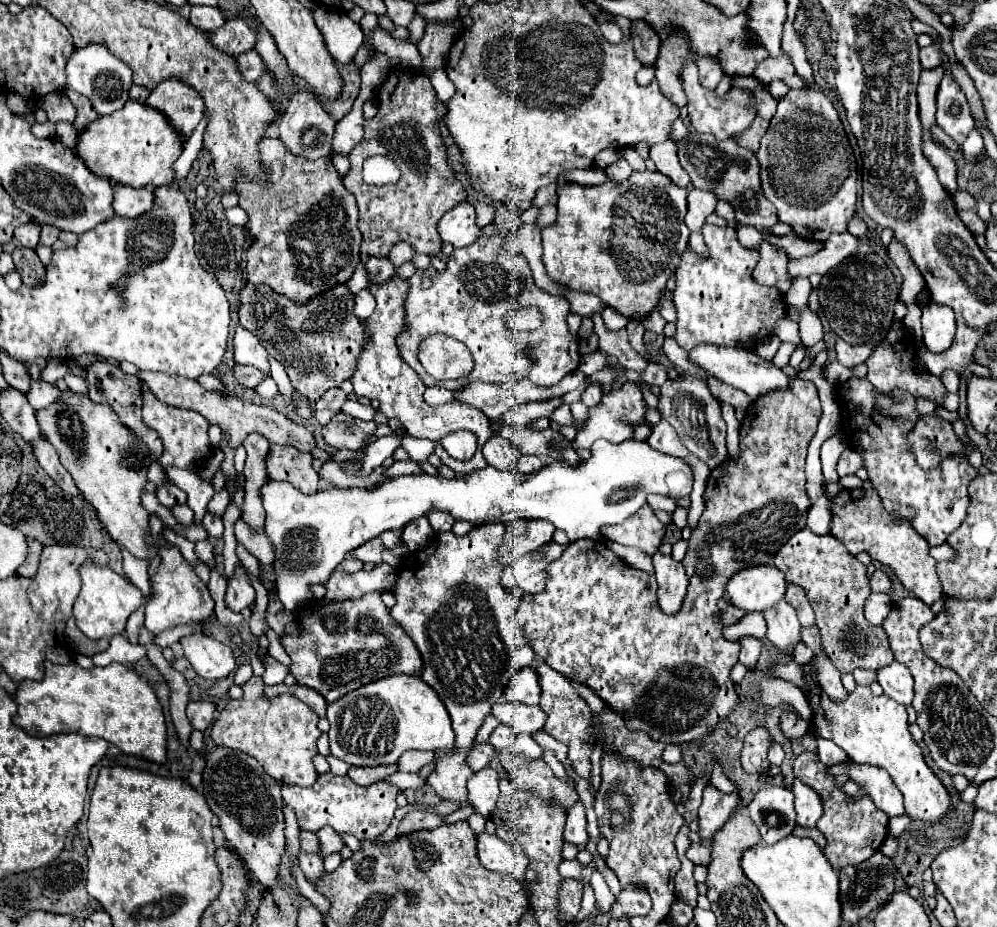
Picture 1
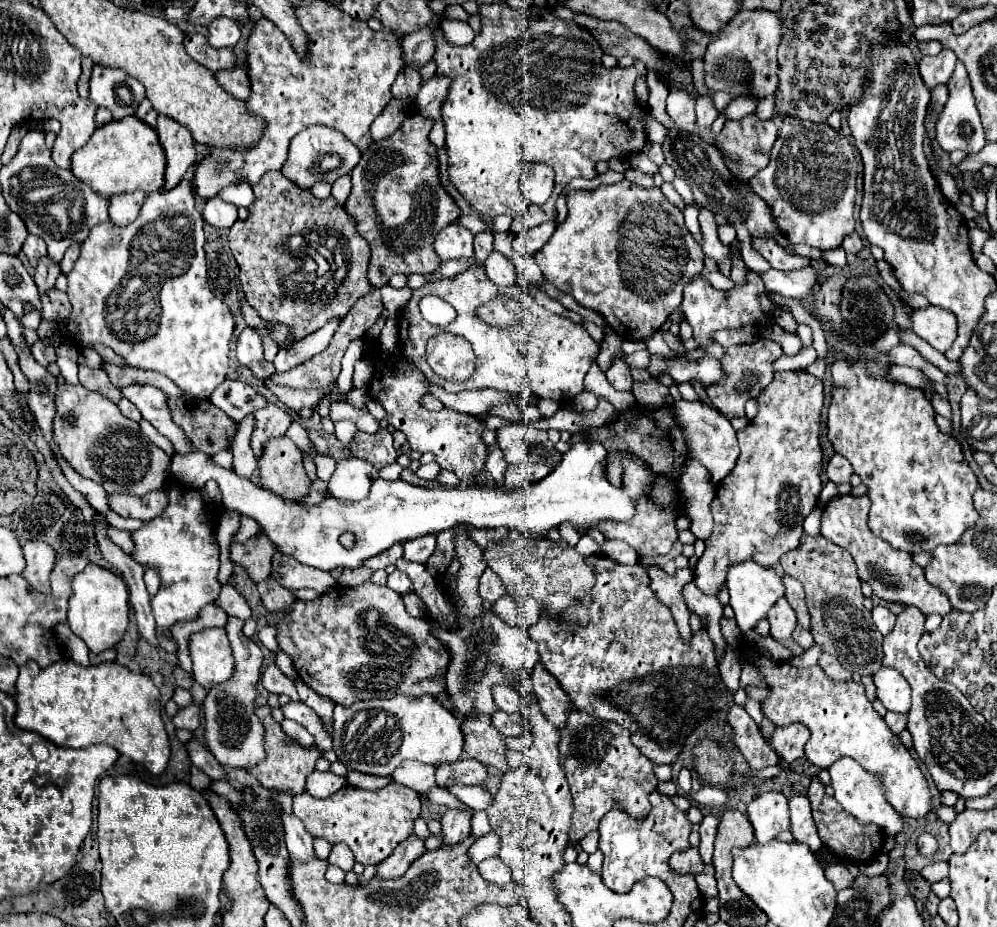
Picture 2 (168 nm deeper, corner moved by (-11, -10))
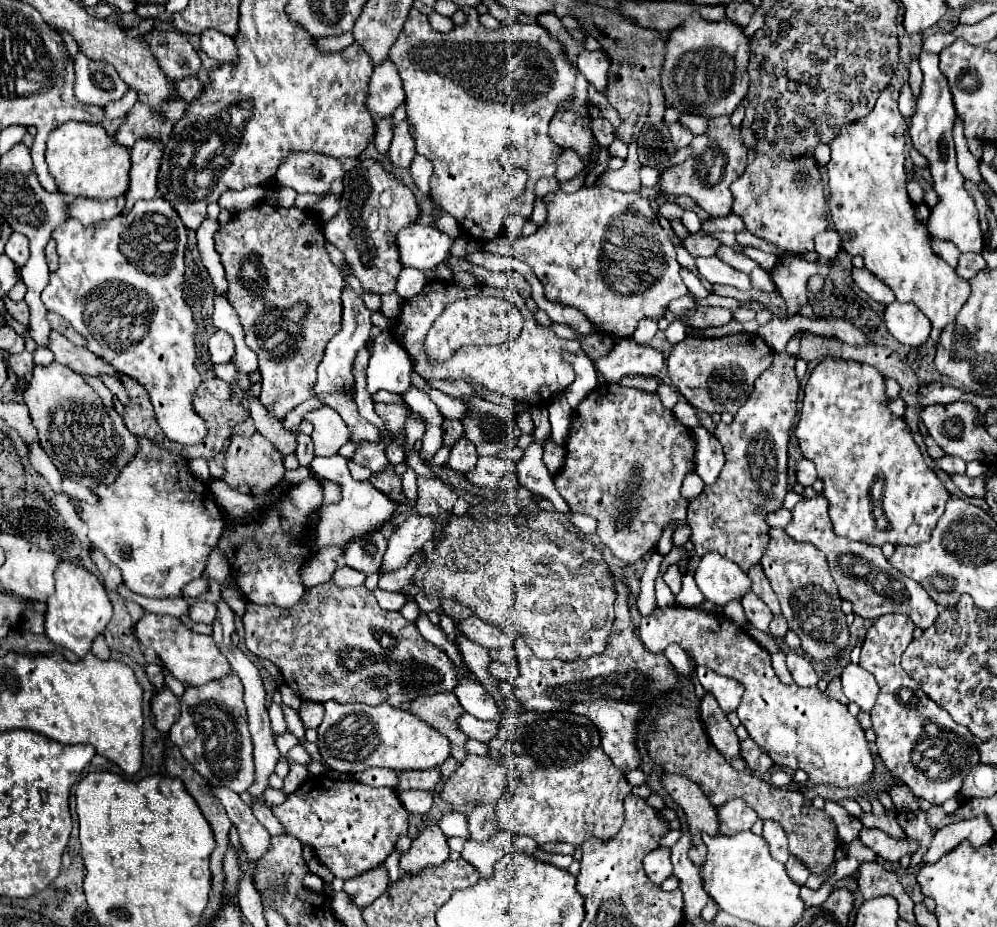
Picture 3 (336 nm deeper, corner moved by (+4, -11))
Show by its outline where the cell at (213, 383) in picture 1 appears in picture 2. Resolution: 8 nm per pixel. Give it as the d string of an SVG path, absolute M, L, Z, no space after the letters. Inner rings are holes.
M226 379L212 392L210 402L240 422L246 414L262 408L266 398L244 382Z

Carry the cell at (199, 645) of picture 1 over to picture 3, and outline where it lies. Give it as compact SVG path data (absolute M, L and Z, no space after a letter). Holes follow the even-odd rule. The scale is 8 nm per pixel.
M145 613L143 619L135 625L135 633L141 641L141 645L151 647L157 651L157 655L163 659L167 669L175 679L179 679L185 687L197 687L203 683L209 683L213 679L221 679L231 671L225 655L217 649L211 635L199 635L187 629L179 623L177 617L171 615L153 615Z

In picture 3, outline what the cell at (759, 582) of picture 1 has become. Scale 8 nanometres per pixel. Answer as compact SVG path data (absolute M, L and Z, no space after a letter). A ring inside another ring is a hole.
M707 553L701 557L695 581L705 601L717 607L725 607L731 601L741 601L743 595L751 591L753 583L737 563L721 557L719 553Z

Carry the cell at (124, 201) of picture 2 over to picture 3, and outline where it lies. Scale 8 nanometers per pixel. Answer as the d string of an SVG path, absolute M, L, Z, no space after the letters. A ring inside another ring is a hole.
M115 197L107 201L99 199L73 199L69 201L69 215L79 219L83 225L101 223L121 215L125 209L125 197Z

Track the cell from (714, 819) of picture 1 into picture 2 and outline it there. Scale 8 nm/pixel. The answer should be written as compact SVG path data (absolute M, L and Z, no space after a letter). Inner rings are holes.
M706 816L700 824L700 858L706 866L712 866L712 848L714 848L714 838L716 838L716 822L718 818L714 816Z

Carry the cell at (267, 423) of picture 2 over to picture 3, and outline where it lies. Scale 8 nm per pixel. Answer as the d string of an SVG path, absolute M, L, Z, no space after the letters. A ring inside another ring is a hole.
M259 201L257 205L233 215L233 219L225 225L225 227L219 227L219 231L215 233L215 249L217 253L221 255L221 263L225 267L225 277L229 281L229 303L233 305L233 309L237 311L239 319L241 319L241 325L243 325L243 331L245 331L245 343L251 351L257 353L259 357L259 371L263 375L263 381L261 381L261 395L259 395L259 401L261 405L267 409L269 417L277 419L277 421L283 421L285 419L285 413L293 407L297 407L299 403L303 403L305 399L311 397L311 385L315 381L315 369L323 357L323 351L325 351L325 345L327 341L341 329L341 291L345 287L343 283L343 277L341 273L337 271L337 267L329 261L329 255L327 255L327 249L325 249L325 237L323 237L323 229L319 225L319 219L313 215L313 213L307 213L307 211L301 211L297 207L277 207L277 205L271 205L267 201Z

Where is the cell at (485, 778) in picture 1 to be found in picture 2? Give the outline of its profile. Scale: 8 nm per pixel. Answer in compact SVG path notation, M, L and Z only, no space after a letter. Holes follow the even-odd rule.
M452 786L446 790L472 810L486 810L488 802L492 802L492 796L482 786Z

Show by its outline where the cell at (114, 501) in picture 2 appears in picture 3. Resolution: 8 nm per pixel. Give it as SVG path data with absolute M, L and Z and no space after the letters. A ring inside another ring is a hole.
M63 479L63 491L77 497L79 501L85 501L85 503L97 503L97 495L93 495L93 491L85 489L83 485L71 481L71 479Z

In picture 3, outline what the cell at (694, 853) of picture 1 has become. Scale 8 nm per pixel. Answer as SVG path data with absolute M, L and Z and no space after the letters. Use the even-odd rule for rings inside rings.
M657 847L653 849L653 853L649 853L643 859L643 869L649 875L649 879L653 879L653 883L661 885L665 879L669 879L673 875L673 863L669 863L669 847Z

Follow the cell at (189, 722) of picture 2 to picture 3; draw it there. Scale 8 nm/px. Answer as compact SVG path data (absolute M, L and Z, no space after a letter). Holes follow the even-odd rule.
M163 687L151 701L153 717L155 717L155 727L163 733L171 729L173 723L177 723L179 713L181 713L181 701L175 697L167 687Z

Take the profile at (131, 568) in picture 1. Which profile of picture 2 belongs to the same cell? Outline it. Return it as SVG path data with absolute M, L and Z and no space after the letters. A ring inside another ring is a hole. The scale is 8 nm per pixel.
M110 526L108 528L108 538L116 544L116 546L120 546L124 552L128 552L130 548L132 548L132 540L130 540L130 534L126 532L126 530L118 530L118 528L114 528L114 526Z

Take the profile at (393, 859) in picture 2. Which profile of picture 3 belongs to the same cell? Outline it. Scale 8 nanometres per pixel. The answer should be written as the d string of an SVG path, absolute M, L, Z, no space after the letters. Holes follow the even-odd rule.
M381 865L381 867L375 867L373 871L365 871L365 875L357 875L357 879L345 881L343 889L363 909L371 905L387 887L389 887L389 873L385 865Z

